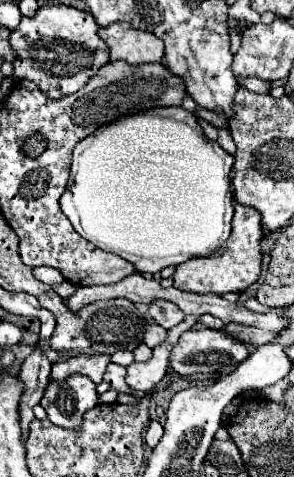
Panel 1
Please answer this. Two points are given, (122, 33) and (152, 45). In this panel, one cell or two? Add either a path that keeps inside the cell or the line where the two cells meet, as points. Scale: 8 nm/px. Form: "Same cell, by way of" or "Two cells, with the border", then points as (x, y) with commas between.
Same cell, by way of (136, 45)

